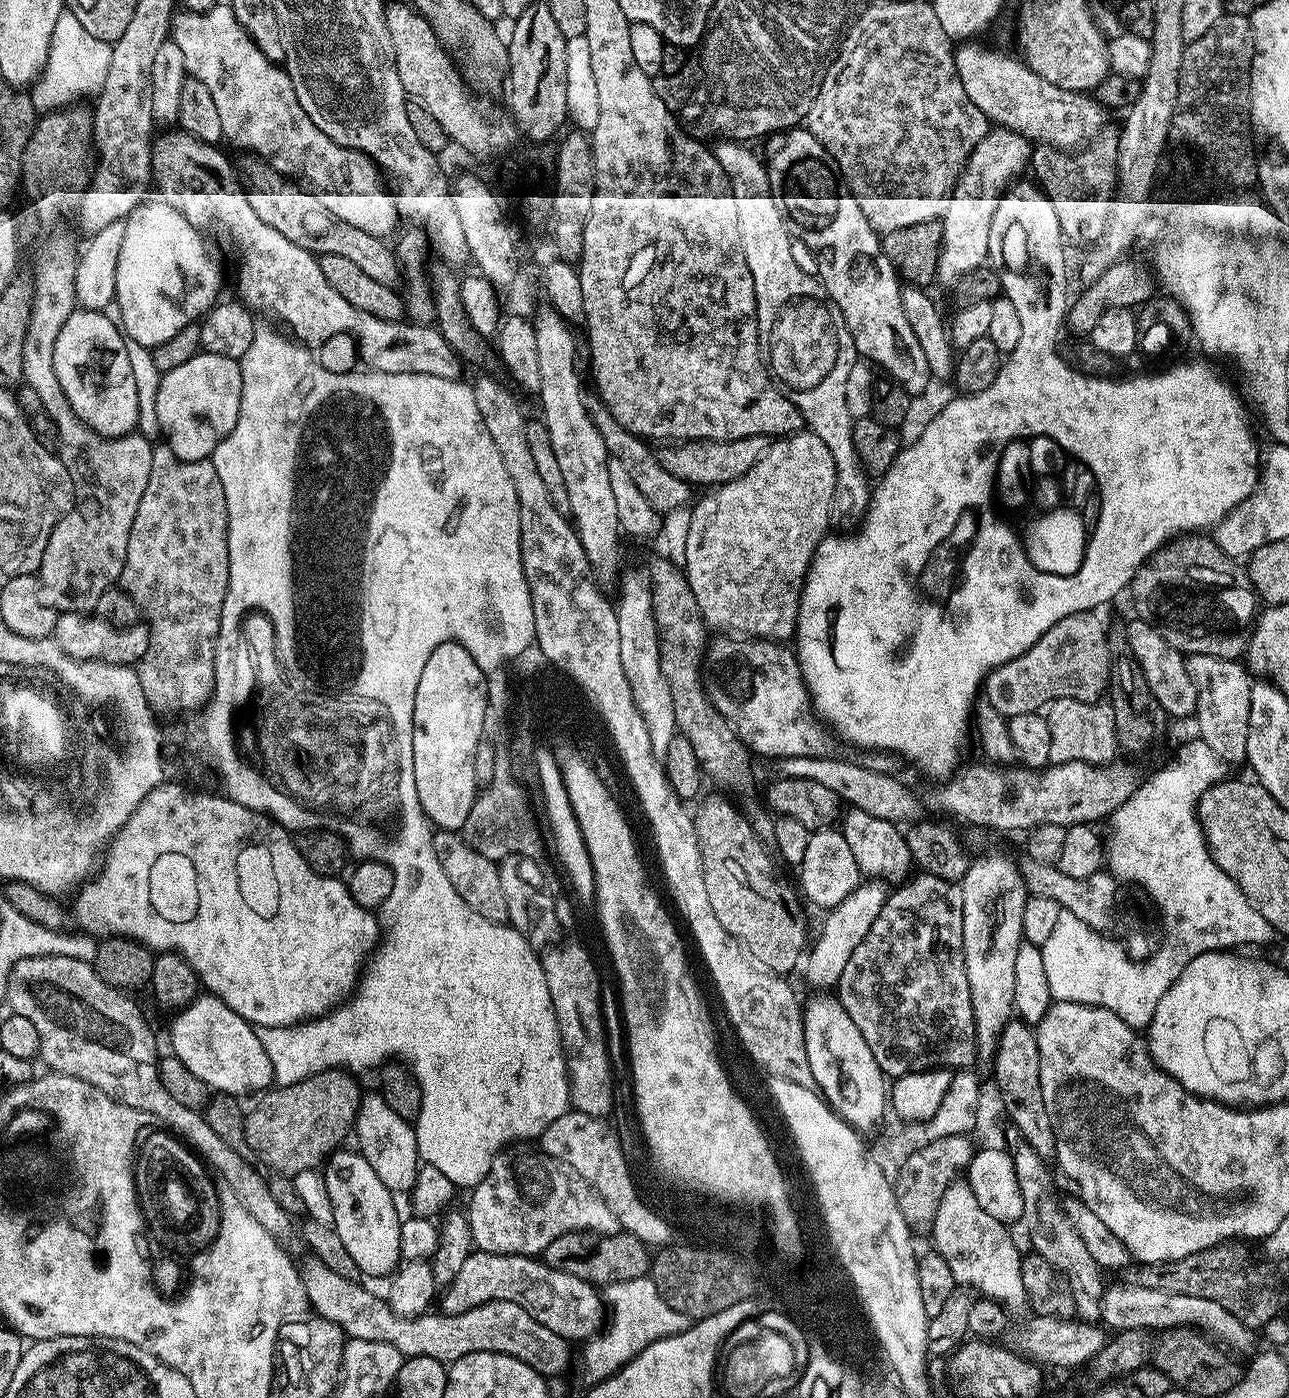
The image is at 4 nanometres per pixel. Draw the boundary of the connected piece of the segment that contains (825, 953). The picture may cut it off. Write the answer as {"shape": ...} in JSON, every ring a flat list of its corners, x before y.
{"shape":[[866,880,852,891,838,906,829,909,822,924,820,936,807,953,804,967,806,976,812,981,820,984,821,989,833,989,840,981,842,971,850,960,850,955,858,948,858,943,866,938,870,926,873,925,882,906,887,900,887,887,878,880]]}

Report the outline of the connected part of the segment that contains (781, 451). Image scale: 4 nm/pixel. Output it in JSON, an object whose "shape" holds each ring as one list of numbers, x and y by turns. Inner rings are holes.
{"shape":[[793,432,773,439,767,445,767,452,746,474,703,494,705,496,700,501,697,499,690,508,690,528,682,571,698,602,705,625,709,629,721,628,724,634,787,641,787,636,789,639,796,630,800,592,804,589,812,556,829,531,828,519,834,516,832,501,836,499,836,475,830,450,826,450,822,438,813,432],[796,532,808,533,800,540]]}

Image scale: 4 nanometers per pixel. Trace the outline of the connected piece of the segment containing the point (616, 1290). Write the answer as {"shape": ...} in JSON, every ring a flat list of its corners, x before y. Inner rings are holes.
{"shape":[[650,1276,607,1285,604,1300,610,1309,610,1321,600,1333,585,1341,581,1347,585,1364,584,1374,590,1382,599,1382,612,1376,618,1369,639,1356,651,1342,681,1333,692,1323,690,1318,675,1312,665,1304]]}

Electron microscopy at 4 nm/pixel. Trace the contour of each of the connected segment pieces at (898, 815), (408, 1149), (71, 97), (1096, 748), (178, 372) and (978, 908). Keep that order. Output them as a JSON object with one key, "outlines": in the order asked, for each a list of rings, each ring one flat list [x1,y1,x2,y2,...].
{"outlines":[[[809,754,799,757,785,757,782,761,783,772,791,779,804,779,821,782,822,786,834,790,837,797,849,807,868,812,871,816,890,821,897,826,908,826,921,819,926,809,916,796,900,780,888,775,890,773,870,766,860,766,848,760,838,758,814,758]],[[364,1094,360,1098,360,1107,356,1109,354,1140,355,1136,355,1147,360,1156,370,1162,374,1174,378,1174,378,1179,382,1181,382,1186,386,1186,393,1194,407,1193,412,1188,417,1169,422,1164,416,1130,410,1121,402,1118,400,1114,394,1114,394,1110,390,1110,383,1096]],[[67,10,62,13,50,38,44,70,30,88,32,105,37,113,54,112,88,98,84,96,92,98,100,93,102,82,106,82,106,74,110,74,111,53,111,44,102,42,102,38,94,38,94,34,90,34,73,13]],[[1058,698,1047,705,1046,715,1050,726,1050,761,1109,764,1117,759,1118,741,1111,703]],[[199,351,190,362,182,362,175,370,163,373,157,392,157,418,160,427,159,435,166,438,166,447,179,460,198,462,211,457,212,452,230,434,234,422,238,422,238,410,242,406,242,370,240,361,234,356,214,354,213,352]],[[984,856,981,860,973,859,968,865,968,872,962,881,962,942,964,943,964,961,966,962,966,982,970,982,970,1002,974,1012,974,1034,976,1035,977,1057,992,1058,996,1055,996,1047,1000,1035,1008,1021,1013,1019,1016,1003,1014,1002,1014,958,1017,957,1017,946,1022,942,1022,910,1028,901,1028,885,1024,882,1024,875,1020,873,1020,865,1008,856]]]}

